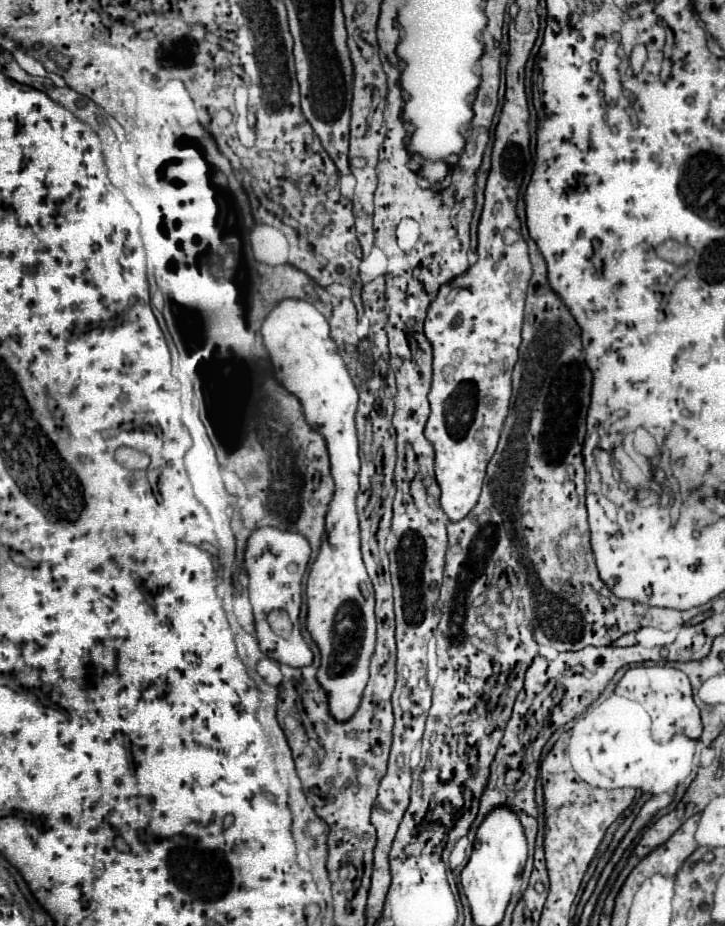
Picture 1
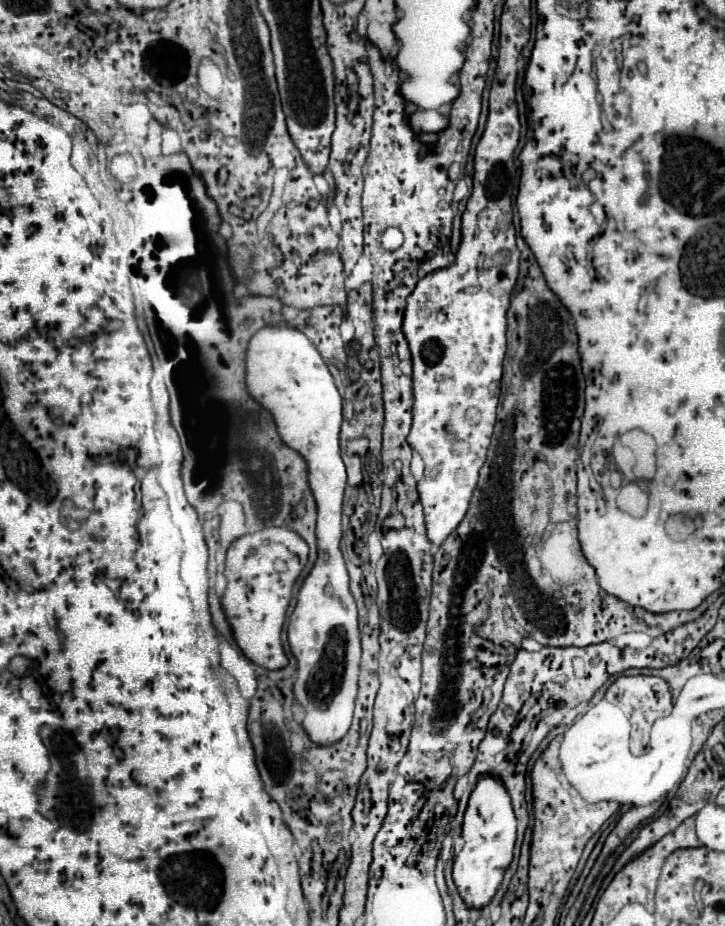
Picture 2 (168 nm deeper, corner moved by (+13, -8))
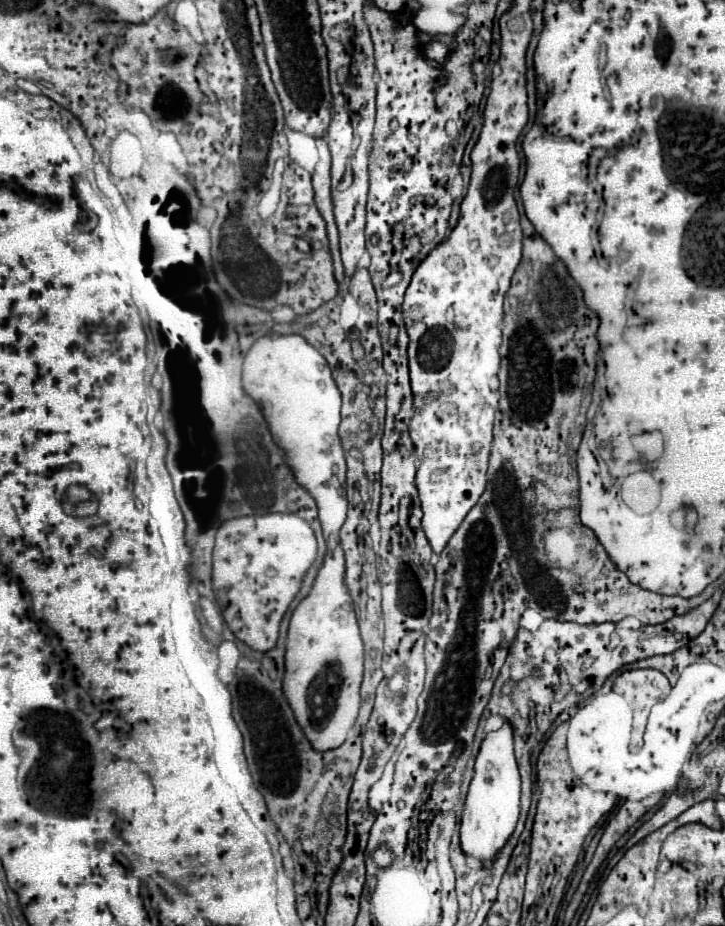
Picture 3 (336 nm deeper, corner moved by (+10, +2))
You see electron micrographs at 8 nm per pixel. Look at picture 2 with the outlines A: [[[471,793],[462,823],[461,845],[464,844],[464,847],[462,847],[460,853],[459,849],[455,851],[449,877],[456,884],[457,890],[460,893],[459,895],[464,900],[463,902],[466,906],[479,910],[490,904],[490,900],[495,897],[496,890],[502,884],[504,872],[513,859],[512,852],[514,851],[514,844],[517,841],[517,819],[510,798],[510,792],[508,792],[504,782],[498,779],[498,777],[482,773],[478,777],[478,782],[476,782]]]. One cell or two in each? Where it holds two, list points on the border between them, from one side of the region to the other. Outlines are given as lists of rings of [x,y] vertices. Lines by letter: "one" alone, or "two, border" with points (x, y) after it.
A: one

